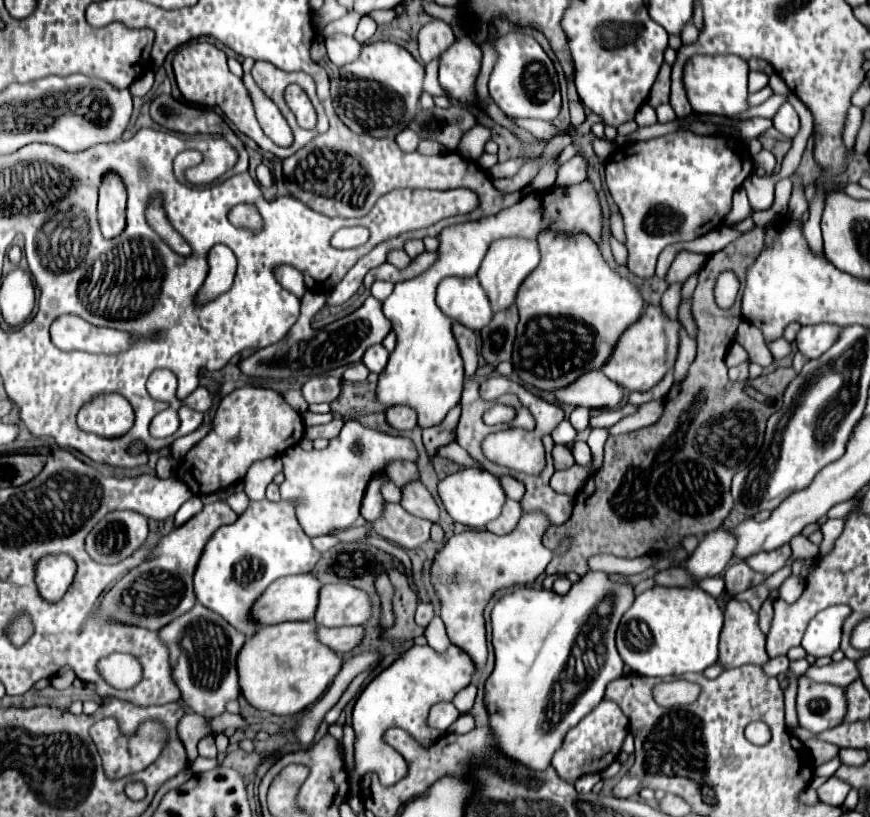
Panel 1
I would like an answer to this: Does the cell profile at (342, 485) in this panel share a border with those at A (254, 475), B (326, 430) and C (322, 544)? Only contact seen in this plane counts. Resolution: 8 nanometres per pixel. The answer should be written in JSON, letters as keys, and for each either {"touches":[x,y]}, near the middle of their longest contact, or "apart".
{"A":{"touches":[282,462]},"B":{"touches":[340,431]},"C":{"touches":[322,535]}}

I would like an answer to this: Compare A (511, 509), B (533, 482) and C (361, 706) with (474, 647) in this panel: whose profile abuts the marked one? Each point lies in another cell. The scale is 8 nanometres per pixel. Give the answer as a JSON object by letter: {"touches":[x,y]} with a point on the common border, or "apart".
{"A":{"touches":[505,533]},"B":{"touches":[543,512]},"C":{"touches":[466,654]}}

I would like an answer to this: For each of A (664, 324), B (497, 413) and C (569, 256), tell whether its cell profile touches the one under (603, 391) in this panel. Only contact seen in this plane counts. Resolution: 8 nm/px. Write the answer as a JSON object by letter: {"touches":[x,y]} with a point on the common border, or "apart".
{"A":{"touches":[614,381]},"B":"apart","C":{"touches":[577,379]}}

